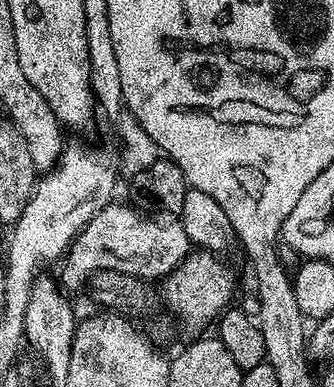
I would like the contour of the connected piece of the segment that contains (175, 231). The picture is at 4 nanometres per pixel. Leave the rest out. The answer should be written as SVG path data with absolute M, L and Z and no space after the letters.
M109 204L106 208L99 210L96 215L84 225L84 231L77 236L75 242L68 248L68 253L62 259L58 281L65 291L83 291L88 285L88 277L99 270L113 270L114 272L126 272L135 278L145 280L163 280L168 273L176 269L190 253L190 241L186 234L186 229L176 216L152 216L147 218L147 213L139 209L128 206L116 206Z

